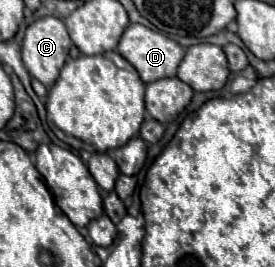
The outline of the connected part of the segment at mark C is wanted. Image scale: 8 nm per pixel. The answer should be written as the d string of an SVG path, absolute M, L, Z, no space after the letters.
M44 16L26 28L22 62L32 78L40 80L46 88L52 88L68 58L70 46L72 40L64 22L54 16Z

